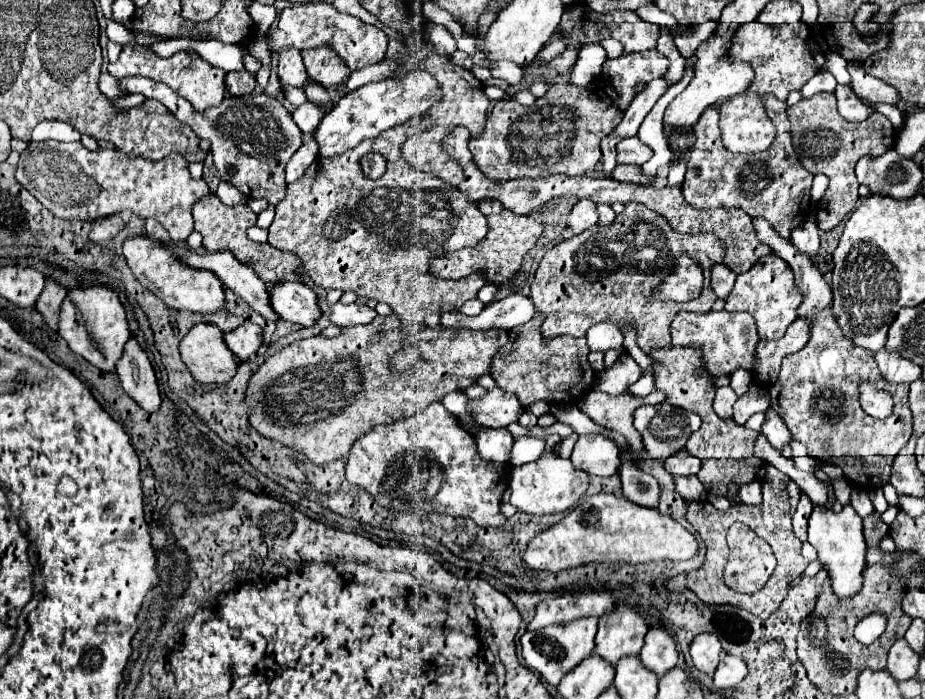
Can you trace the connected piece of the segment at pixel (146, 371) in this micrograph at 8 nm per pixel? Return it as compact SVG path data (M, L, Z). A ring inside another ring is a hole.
M129 338L125 352L117 364L117 374L129 398L133 398L149 414L159 410L161 394L157 388L155 372L147 354L139 348L135 338Z

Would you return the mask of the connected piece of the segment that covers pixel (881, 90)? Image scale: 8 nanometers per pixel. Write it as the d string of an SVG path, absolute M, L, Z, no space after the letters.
M847 64L847 70L849 70L849 74L851 74L851 86L853 86L855 94L857 94L865 104L885 102L885 104L897 106L897 102L899 102L899 92L897 92L893 86L889 86L889 84L885 84L883 80L867 74L861 64Z

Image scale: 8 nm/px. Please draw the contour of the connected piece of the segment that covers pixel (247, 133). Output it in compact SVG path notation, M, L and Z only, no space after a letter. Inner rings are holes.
M127 76L119 78L119 86L123 92L139 92L145 98L159 100L181 124L187 124L199 138L209 140L213 164L221 180L233 184L247 198L267 198L273 206L285 198L285 164L293 152L301 148L303 134L293 122L289 110L277 98L267 94L247 94L239 98L231 96L225 98L217 108L197 112L185 98L177 96L165 84L141 76Z

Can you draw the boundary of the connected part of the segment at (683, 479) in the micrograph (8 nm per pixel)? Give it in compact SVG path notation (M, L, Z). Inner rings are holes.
M679 476L673 478L677 492L689 502L689 500L703 500L707 496L703 484L697 480L697 476Z

